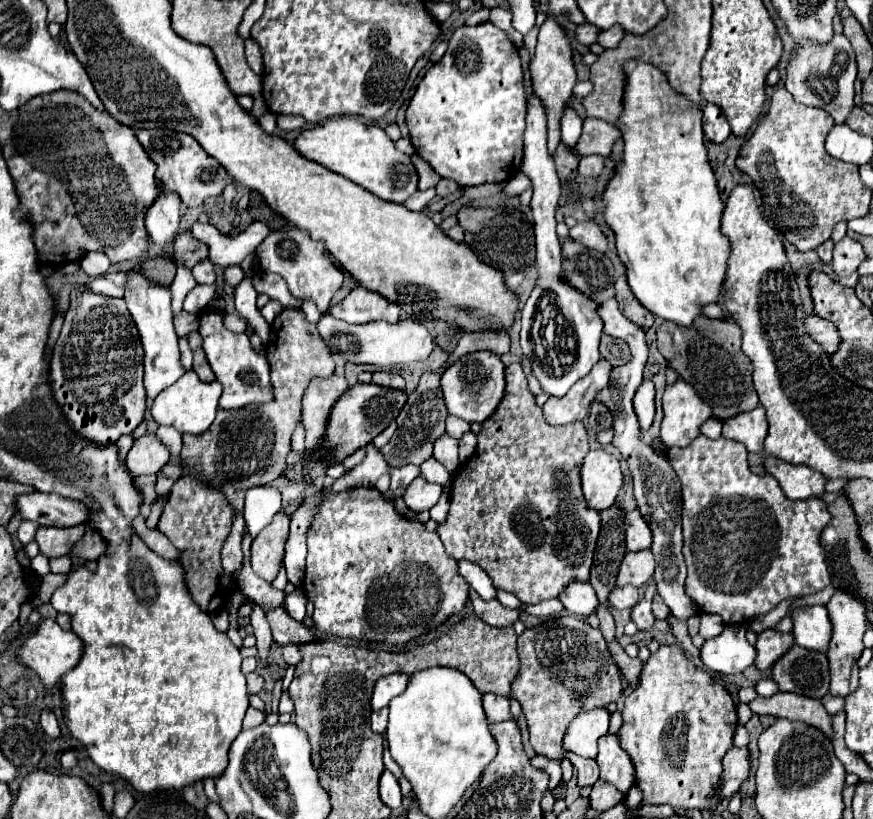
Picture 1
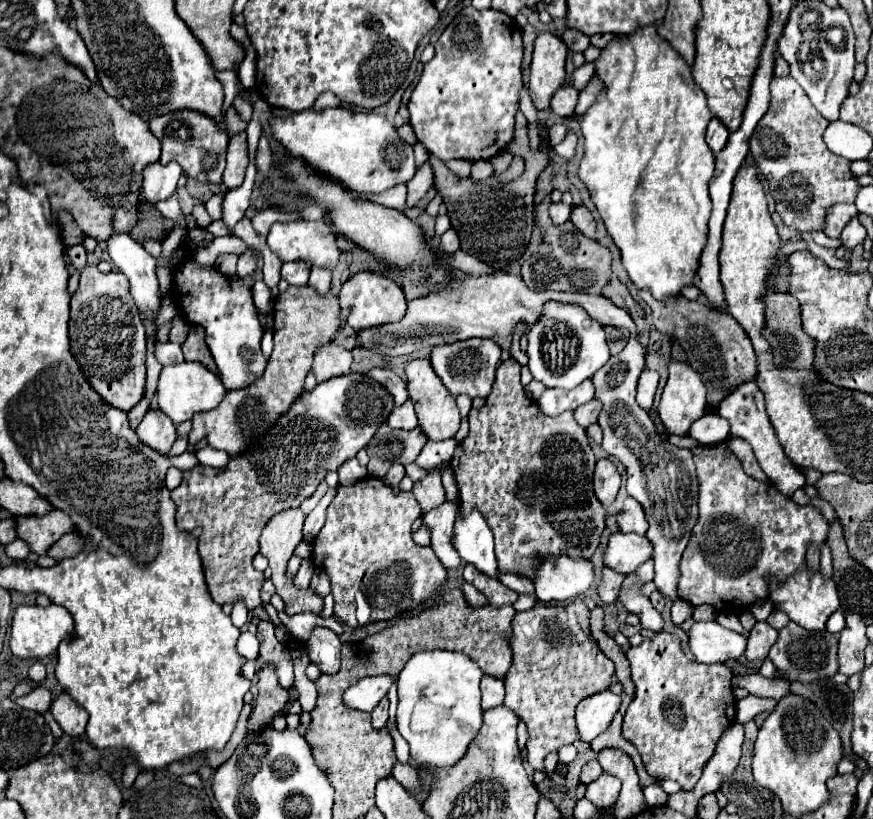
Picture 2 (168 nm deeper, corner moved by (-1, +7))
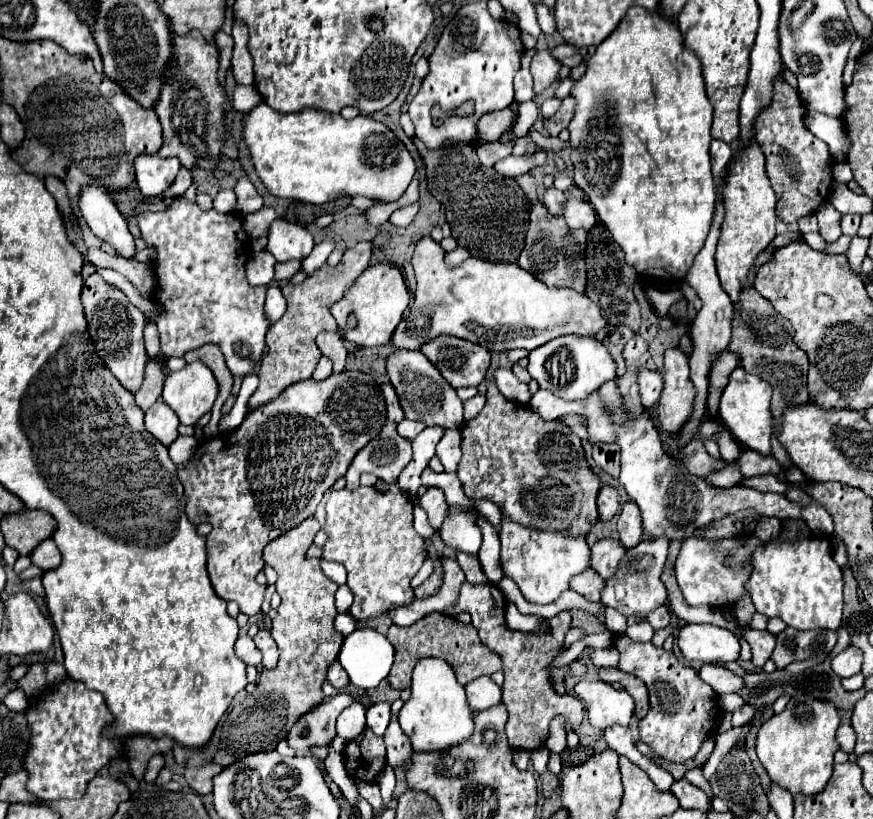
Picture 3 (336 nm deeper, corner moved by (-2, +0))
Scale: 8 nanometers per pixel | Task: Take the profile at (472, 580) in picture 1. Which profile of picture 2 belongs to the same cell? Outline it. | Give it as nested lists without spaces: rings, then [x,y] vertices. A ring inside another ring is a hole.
[[[442,503],[440,507],[424,513],[422,517],[422,527],[430,529],[430,541],[436,557],[442,561],[446,569],[456,569],[462,559],[452,547],[452,529],[454,529],[454,519],[456,519],[456,505],[452,503]]]

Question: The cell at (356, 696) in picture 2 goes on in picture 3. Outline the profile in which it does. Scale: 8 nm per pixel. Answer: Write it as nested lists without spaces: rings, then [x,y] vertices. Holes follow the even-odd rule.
[[[339,692],[327,700],[323,700],[317,708],[313,708],[311,712],[307,712],[305,716],[301,716],[291,732],[287,734],[287,742],[291,748],[295,748],[297,752],[307,752],[311,746],[325,746],[325,742],[333,736],[333,724],[337,720],[337,716],[349,708],[353,702],[359,702],[359,698],[355,698],[353,694],[347,692]]]

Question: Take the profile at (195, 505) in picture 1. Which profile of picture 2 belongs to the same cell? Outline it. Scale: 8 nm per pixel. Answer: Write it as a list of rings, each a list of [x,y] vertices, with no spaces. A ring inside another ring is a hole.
[[[348,373],[340,377],[332,377],[328,381],[318,383],[312,391],[302,391],[300,397],[290,405],[290,409],[276,419],[276,423],[262,435],[258,443],[246,449],[240,455],[232,455],[228,465],[222,469],[196,465],[190,471],[184,471],[184,479],[180,487],[172,491],[172,499],[178,505],[178,529],[192,531],[194,527],[202,527],[200,535],[200,555],[204,561],[204,575],[208,583],[208,591],[218,605],[242,601],[248,611],[262,605],[260,589],[264,585],[264,573],[252,567],[256,553],[260,551],[258,539],[264,525],[284,509],[296,509],[304,499],[308,499],[320,481],[330,473],[338,471],[338,467],[356,457],[356,453],[366,447],[366,443],[374,437],[376,429],[386,423],[390,411],[394,409],[394,401],[390,393],[374,379],[362,373]],[[262,483],[272,483],[274,489],[258,489]]]

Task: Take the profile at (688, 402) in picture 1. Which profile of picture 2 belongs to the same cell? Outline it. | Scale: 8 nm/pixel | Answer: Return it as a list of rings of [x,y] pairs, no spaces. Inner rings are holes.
[[[672,361],[670,377],[658,403],[658,415],[672,435],[688,435],[690,425],[706,411],[706,387],[688,363]]]

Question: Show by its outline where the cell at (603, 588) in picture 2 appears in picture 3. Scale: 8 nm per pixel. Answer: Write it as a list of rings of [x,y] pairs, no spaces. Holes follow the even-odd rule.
[[[593,568],[577,574],[571,580],[571,590],[579,592],[581,596],[585,596],[591,602],[599,602],[601,600],[601,588],[605,588],[605,580],[601,580],[601,576],[597,576],[597,572],[593,572]]]

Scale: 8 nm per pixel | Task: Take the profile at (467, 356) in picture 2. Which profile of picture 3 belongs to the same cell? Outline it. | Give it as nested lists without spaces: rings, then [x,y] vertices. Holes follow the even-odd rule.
[[[439,336],[427,342],[421,352],[455,390],[477,388],[491,364],[491,352],[487,348],[453,336]]]

